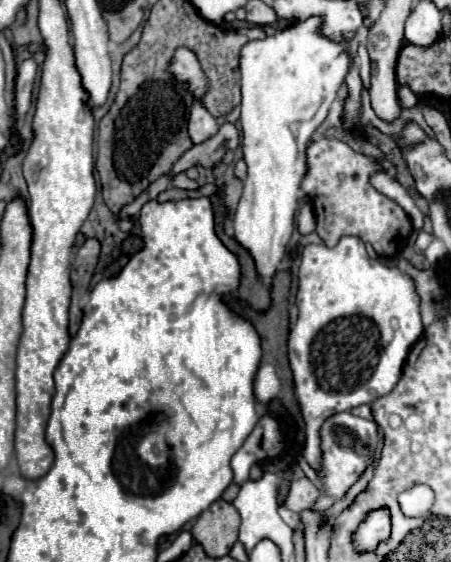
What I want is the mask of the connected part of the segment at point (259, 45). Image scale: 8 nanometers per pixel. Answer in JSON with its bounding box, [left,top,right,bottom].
[233,16,351,278]

